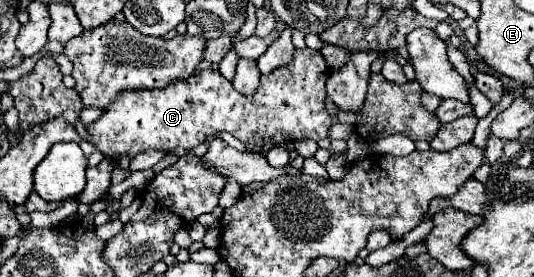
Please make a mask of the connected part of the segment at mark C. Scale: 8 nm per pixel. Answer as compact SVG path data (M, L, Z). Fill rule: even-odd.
M305 48L295 50L289 66L275 68L261 76L261 86L253 96L235 92L231 82L217 70L195 72L185 80L171 82L163 90L125 90L95 122L91 122L87 140L115 160L123 154L135 158L149 148L163 152L175 148L191 150L219 132L229 132L241 142L255 144L263 144L263 138L267 136L273 136L277 144L305 138L319 142L321 138L327 138L327 130L333 122L325 110L327 76L329 68L321 52Z

